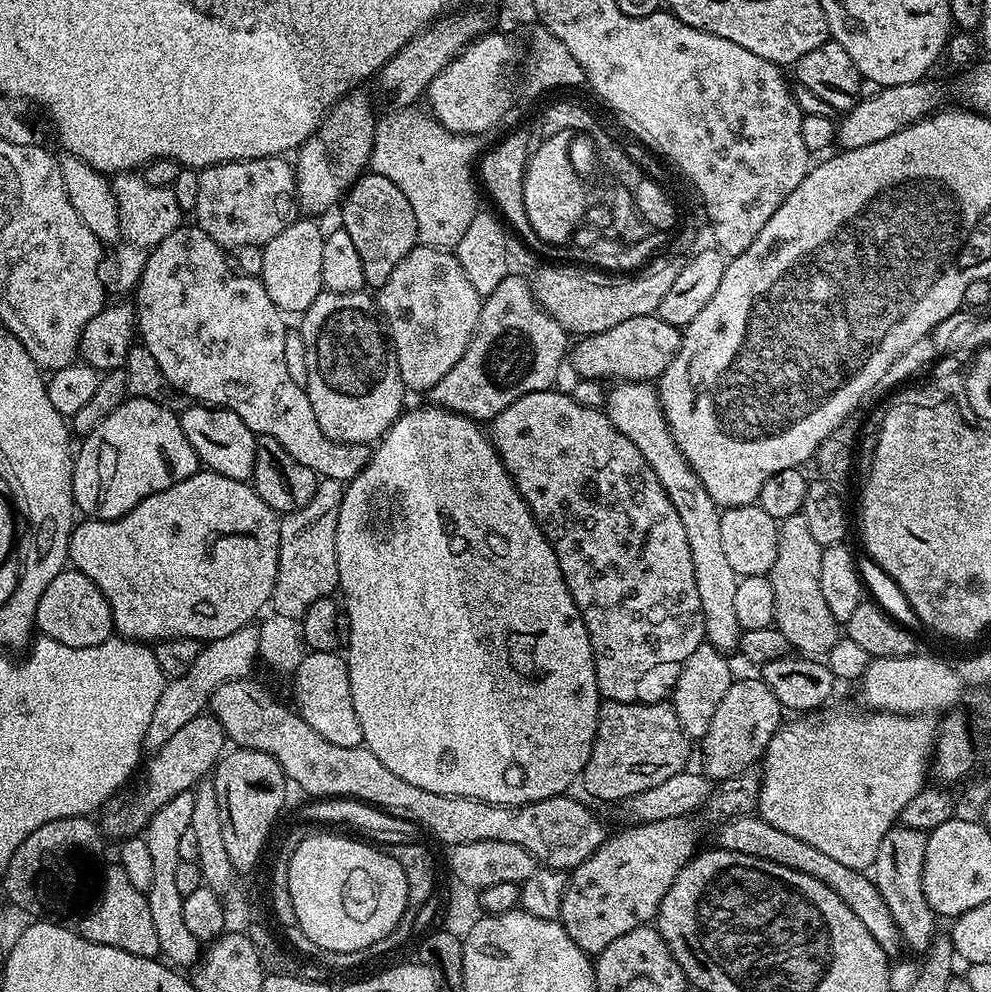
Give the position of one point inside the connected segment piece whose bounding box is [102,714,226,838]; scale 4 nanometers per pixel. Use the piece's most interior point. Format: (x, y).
(178, 766)

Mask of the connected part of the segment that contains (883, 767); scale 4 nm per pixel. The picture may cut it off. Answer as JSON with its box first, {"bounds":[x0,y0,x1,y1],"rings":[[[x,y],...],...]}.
{"bounds":[756,707,938,872],"rings":[[[825,707],[823,710],[817,711],[815,715],[797,715],[795,718],[792,718],[789,724],[788,721],[781,723],[779,730],[774,734],[774,738],[770,738],[768,748],[762,757],[764,768],[762,767],[760,772],[760,797],[756,807],[758,815],[766,822],[770,822],[770,826],[778,826],[778,830],[782,830],[785,834],[794,834],[794,838],[802,838],[802,842],[815,846],[816,849],[822,850],[822,854],[827,854],[830,858],[842,862],[842,866],[864,872],[871,869],[874,858],[878,858],[878,842],[882,842],[886,830],[896,827],[906,802],[910,802],[910,798],[914,798],[914,794],[918,794],[926,787],[936,747],[938,728],[934,723],[933,717],[928,714],[903,716],[901,712],[878,712],[875,710],[859,712],[856,708],[832,707]]]}

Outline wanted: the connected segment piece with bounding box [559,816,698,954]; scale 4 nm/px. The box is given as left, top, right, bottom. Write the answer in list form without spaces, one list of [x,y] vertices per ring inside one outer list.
[[[687,816],[666,818],[649,824],[634,824],[625,827],[625,832],[609,835],[598,850],[586,858],[578,867],[571,869],[568,876],[568,888],[562,898],[562,910],[559,921],[566,934],[574,938],[574,942],[583,952],[599,954],[614,942],[614,938],[622,938],[630,930],[647,925],[655,917],[660,905],[666,898],[666,890],[672,888],[674,878],[686,866],[693,856],[697,855],[695,819]]]

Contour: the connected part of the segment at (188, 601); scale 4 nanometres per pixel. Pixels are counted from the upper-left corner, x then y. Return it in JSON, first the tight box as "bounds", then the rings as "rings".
{"bounds":[68,470,281,642],"rings":[[[198,470],[190,478],[162,490],[158,494],[150,494],[134,510],[130,510],[122,518],[117,520],[93,520],[84,518],[73,527],[72,537],[68,543],[68,558],[71,567],[77,572],[86,574],[98,590],[106,598],[106,602],[112,611],[113,629],[123,639],[137,642],[156,642],[173,640],[174,638],[194,638],[201,642],[226,638],[226,634],[234,634],[234,630],[242,630],[242,626],[253,623],[263,608],[269,607],[274,590],[274,582],[278,574],[278,550],[280,549],[280,521],[281,517],[273,508],[266,506],[262,498],[257,494],[251,483],[226,478],[217,472]]]}

